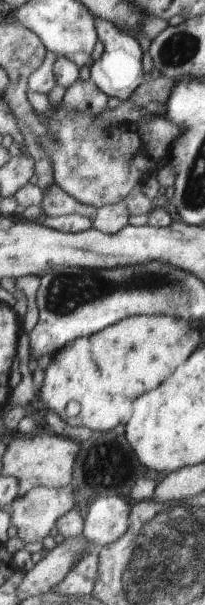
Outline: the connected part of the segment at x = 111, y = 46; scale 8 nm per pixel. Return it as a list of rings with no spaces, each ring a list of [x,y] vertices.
[[[97,16],[94,17],[98,39],[103,42],[105,49],[101,58],[96,60],[90,68],[90,79],[103,94],[107,94],[108,97],[118,98],[122,102],[128,99],[133,94],[133,90],[139,88],[139,84],[144,81],[141,44],[137,39],[119,32],[109,20],[97,18]]]

